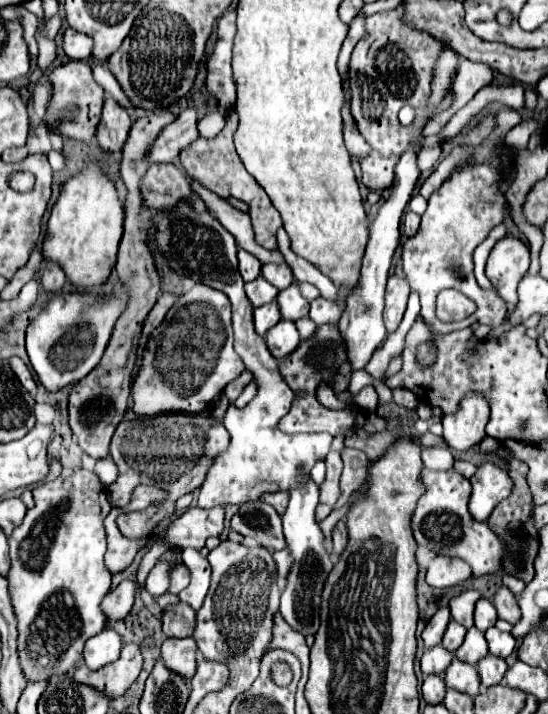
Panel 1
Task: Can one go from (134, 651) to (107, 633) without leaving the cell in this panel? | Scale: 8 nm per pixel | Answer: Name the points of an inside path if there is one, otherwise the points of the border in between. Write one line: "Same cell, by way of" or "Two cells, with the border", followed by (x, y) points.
Two cells, with the border (82, 664), (86, 665), (91, 671), (98, 671), (100, 670), (100, 668), (106, 667), (108, 664), (113, 664), (120, 657), (123, 643)

